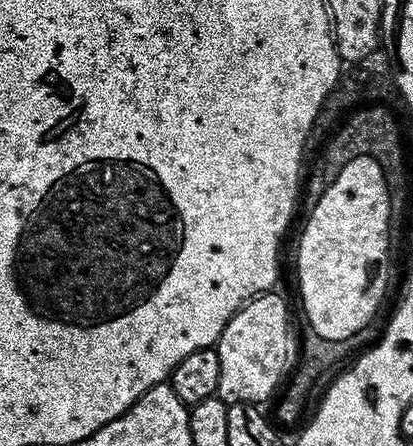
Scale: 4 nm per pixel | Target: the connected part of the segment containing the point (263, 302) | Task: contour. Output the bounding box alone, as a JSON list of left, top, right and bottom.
[216,289,300,405]

